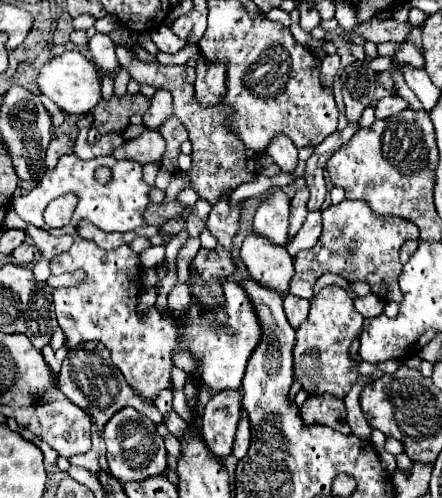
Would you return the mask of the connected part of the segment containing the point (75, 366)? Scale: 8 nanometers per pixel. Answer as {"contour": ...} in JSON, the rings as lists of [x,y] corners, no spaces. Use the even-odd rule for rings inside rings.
{"contour":[[[86,342],[86,344],[80,344],[68,352],[68,356],[62,362],[58,386],[76,406],[86,410],[92,418],[92,448],[90,448],[90,452],[82,454],[82,456],[72,456],[70,462],[86,468],[96,478],[98,478],[98,472],[108,470],[102,430],[104,430],[104,424],[112,418],[112,412],[118,412],[124,406],[134,406],[140,412],[144,412],[144,416],[152,418],[156,424],[164,422],[164,416],[158,412],[158,408],[148,408],[148,404],[144,404],[140,400],[140,396],[136,396],[136,392],[128,386],[124,376],[120,376],[120,370],[112,364],[112,360],[108,356],[108,348],[104,348],[104,344],[100,344],[100,342]]]}

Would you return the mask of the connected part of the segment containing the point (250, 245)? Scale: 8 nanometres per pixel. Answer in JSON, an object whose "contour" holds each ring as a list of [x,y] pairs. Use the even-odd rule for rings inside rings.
{"contour":[[[250,234],[240,248],[240,260],[246,264],[248,274],[254,280],[268,288],[274,288],[282,296],[288,294],[294,260],[286,252],[286,246],[274,244],[266,236]]]}

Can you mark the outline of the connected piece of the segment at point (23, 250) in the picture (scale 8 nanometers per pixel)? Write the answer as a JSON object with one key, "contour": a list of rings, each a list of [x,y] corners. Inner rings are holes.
{"contour":[[[24,242],[24,244],[20,244],[20,246],[12,252],[12,256],[16,258],[16,262],[18,262],[20,266],[30,266],[32,260],[34,260],[34,252],[36,252],[36,248]]]}

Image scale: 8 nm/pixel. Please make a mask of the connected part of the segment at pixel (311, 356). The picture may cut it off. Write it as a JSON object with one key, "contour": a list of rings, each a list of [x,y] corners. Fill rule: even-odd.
{"contour":[[[326,286],[320,294],[310,300],[310,314],[296,330],[296,346],[294,346],[294,378],[300,380],[302,390],[312,396],[332,394],[336,398],[344,398],[352,386],[362,378],[358,366],[362,364],[360,356],[350,356],[352,342],[362,334],[364,316],[360,316],[348,296],[348,292],[340,286]]]}

